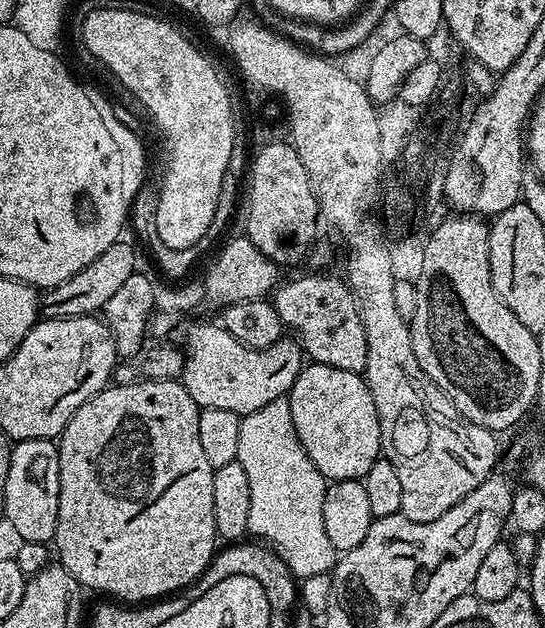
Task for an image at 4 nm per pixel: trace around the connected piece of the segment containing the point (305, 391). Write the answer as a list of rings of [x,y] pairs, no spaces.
[[[311,362],[304,365],[291,386],[291,393],[286,397],[289,400],[289,412],[293,412],[293,428],[297,432],[297,440],[301,440],[301,448],[305,448],[317,472],[321,472],[324,478],[331,482],[350,478],[362,480],[369,468],[373,468],[373,464],[381,457],[377,408],[373,404],[366,377],[363,374],[345,372],[345,368],[333,368],[320,362]]]

